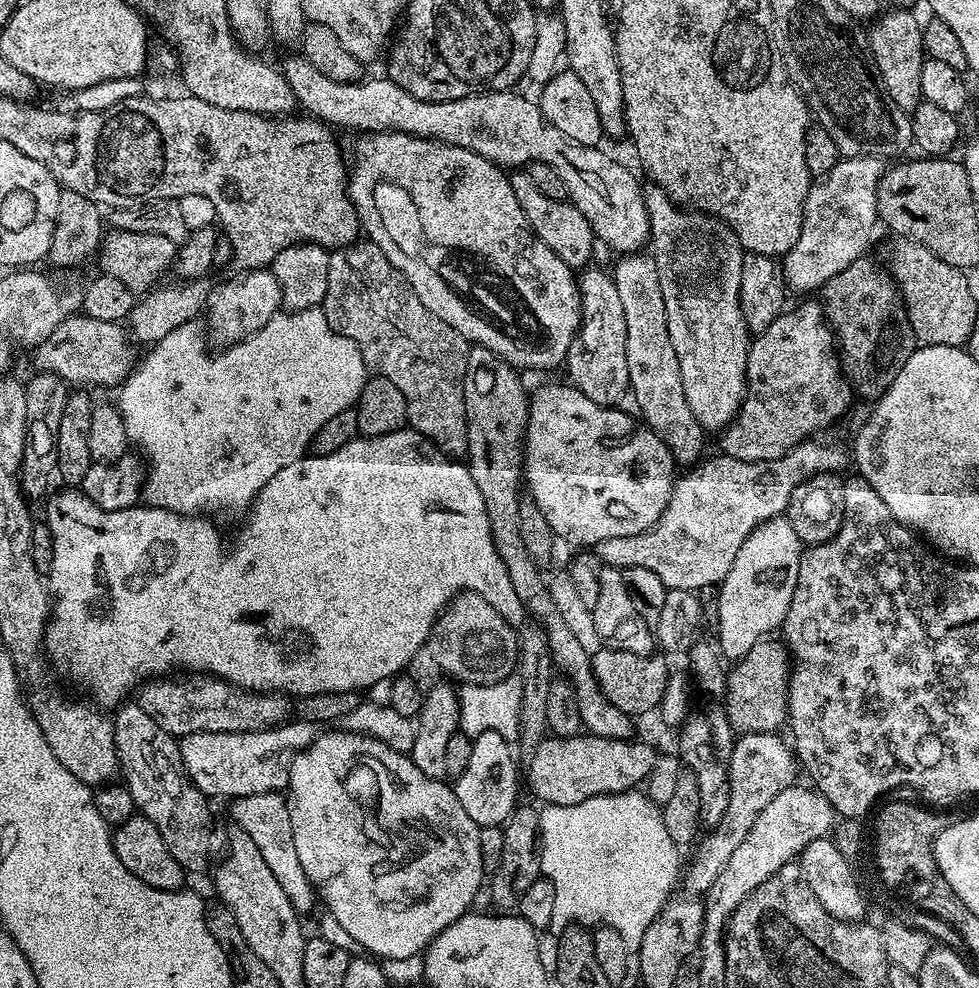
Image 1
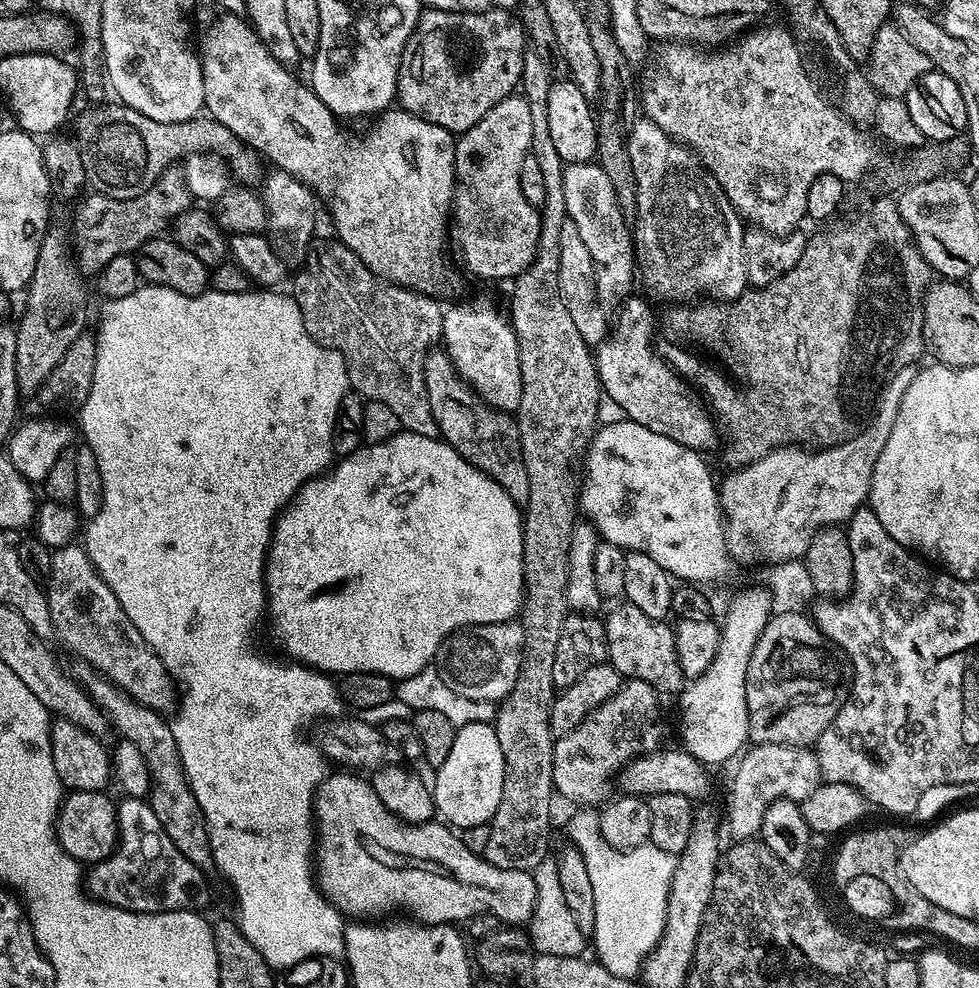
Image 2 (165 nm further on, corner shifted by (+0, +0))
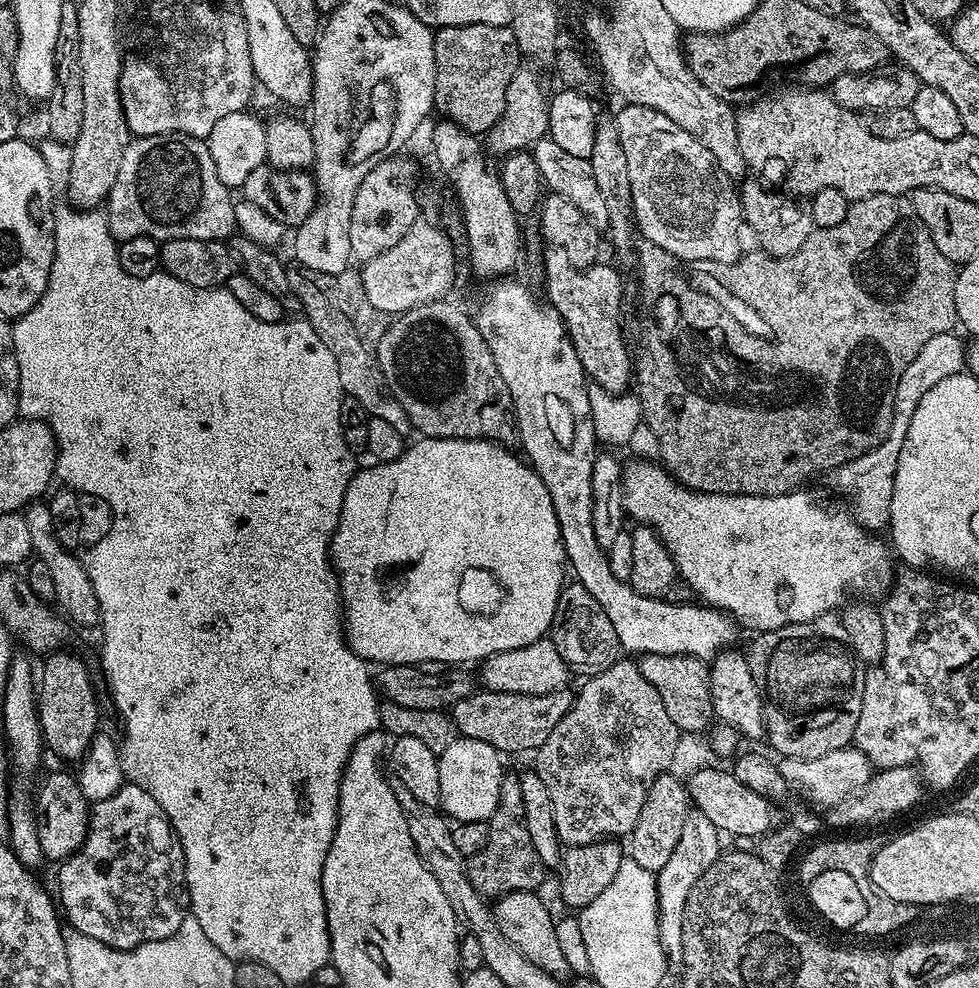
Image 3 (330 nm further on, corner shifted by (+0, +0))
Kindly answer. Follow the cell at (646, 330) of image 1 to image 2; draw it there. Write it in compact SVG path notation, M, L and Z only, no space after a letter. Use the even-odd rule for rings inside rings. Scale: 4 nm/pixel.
M599 163L565 164L562 190L566 194L567 219L572 220L578 226L578 234L582 238L582 243L590 250L590 258L594 262L597 296L604 302L608 302L608 300L623 301L633 291L632 278L634 280L637 277L638 269L634 234L620 210L620 203L614 194L614 182L610 182L610 178L606 178L606 170L602 170Z

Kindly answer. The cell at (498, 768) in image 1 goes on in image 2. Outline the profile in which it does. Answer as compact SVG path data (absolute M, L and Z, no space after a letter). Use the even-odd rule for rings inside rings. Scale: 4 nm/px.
M470 722L456 729L450 754L435 769L436 781L431 781L432 803L439 819L456 830L470 826L482 826L492 819L498 810L498 798L502 798L502 746L498 746L498 734L491 723Z

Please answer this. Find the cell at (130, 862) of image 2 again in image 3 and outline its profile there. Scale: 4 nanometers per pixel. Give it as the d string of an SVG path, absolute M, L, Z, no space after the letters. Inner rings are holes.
M131 782L123 783L120 789L117 790L114 795L111 795L110 798L106 798L106 800L98 801L93 803L91 810L89 811L89 822L88 822L88 832L84 838L84 844L81 845L76 852L72 853L66 860L63 861L59 865L60 868L60 902L58 898L58 904L61 908L64 907L64 914L62 913L63 919L67 921L69 920L71 927L75 929L77 932L81 932L82 934L86 934L92 938L98 938L100 942L110 946L111 948L135 948L137 945L144 943L146 940L161 940L162 938L168 938L170 934L174 934L174 930L178 930L178 926L182 926L182 922L184 921L184 917L189 915L190 905L188 903L188 888L184 885L184 855L182 854L182 846L180 845L180 839L177 838L176 832L172 827L169 826L169 822L166 816L164 816L161 807L158 806L158 802L154 801L153 796L146 790L142 790L137 784L133 784Z

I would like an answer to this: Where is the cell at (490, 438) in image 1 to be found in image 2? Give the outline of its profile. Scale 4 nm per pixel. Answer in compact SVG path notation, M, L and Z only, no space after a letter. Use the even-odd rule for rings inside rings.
M452 304L443 309L443 351L448 353L456 373L492 408L515 413L522 402L522 366L518 338L512 321L488 304Z

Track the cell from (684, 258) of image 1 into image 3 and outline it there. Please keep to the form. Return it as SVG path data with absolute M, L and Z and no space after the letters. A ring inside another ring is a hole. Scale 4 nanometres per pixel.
M625 103L623 107L624 109L620 113L615 113L614 119L618 130L618 138L622 144L622 154L626 154L626 174L630 178L632 215L639 235L643 239L654 242L654 246L662 246L662 250L666 250L672 256L685 262L712 261L714 263L731 264L742 254L742 247L740 248L740 228L742 232L740 197L737 189L728 185L731 184L729 177L725 176L723 170L718 166L714 154L710 154L710 150L706 150L706 146L702 146L702 142L698 142L698 138L694 138L694 134L682 130L682 126L678 126L678 122L670 122L670 118L666 118L666 114L658 114L658 110L650 110L650 106Z

